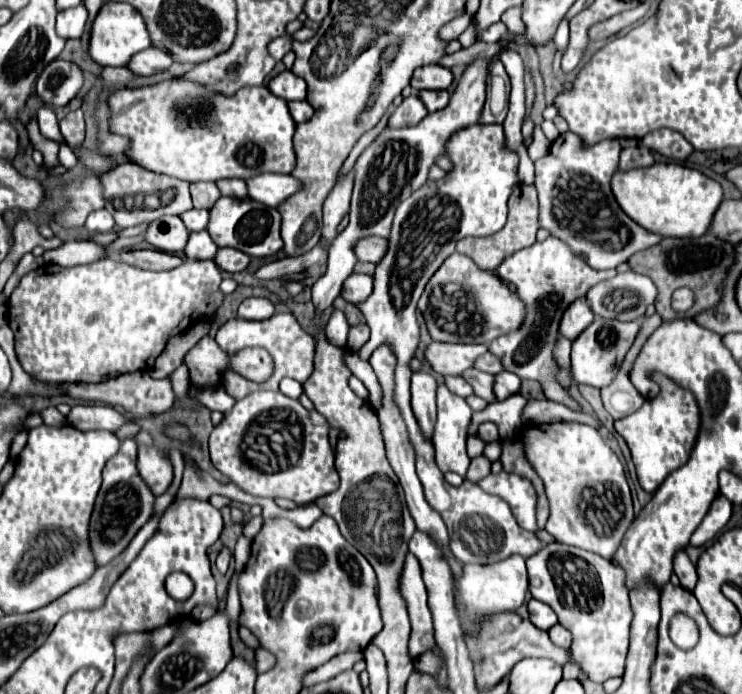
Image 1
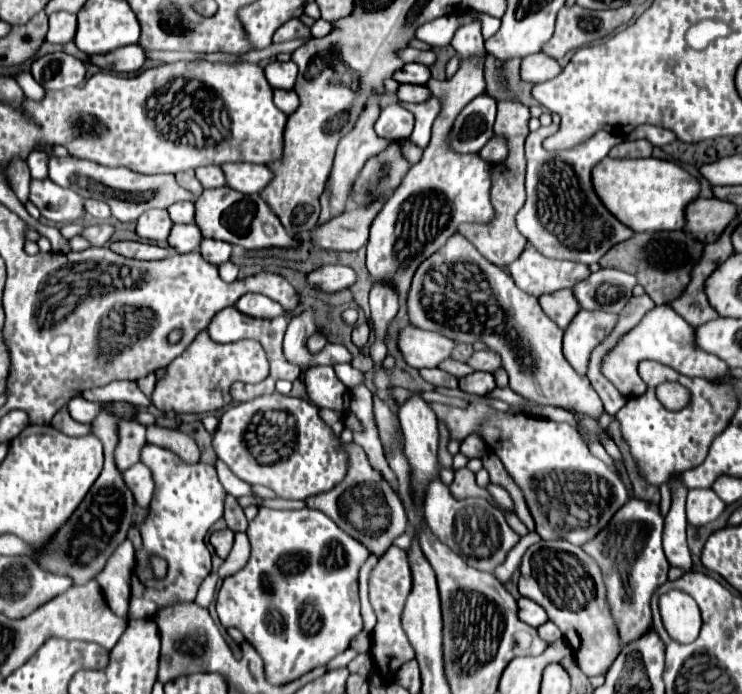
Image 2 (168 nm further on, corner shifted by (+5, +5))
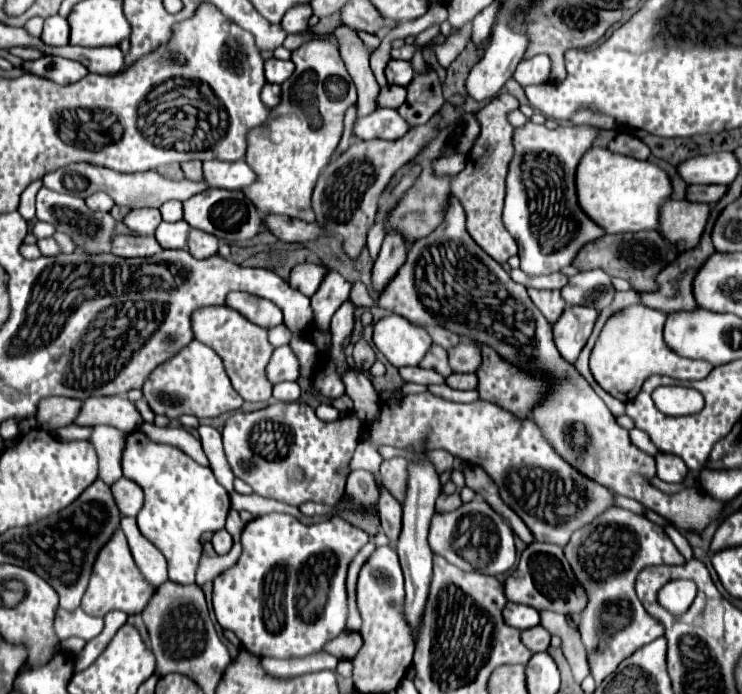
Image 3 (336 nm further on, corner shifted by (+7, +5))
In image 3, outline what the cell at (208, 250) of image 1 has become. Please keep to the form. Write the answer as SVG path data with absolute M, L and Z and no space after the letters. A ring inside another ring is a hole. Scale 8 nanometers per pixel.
M162 221L154 237L164 249L186 249L188 231L190 231L190 225L186 221L176 221L176 223Z

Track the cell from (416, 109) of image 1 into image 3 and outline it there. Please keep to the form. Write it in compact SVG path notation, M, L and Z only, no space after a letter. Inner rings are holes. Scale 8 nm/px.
M376 109L372 115L354 121L354 135L358 139L400 139L410 129L404 119L400 119L396 109Z

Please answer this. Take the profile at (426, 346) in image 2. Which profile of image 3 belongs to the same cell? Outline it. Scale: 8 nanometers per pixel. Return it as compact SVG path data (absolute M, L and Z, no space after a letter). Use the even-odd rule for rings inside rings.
M400 315L382 317L374 325L374 345L394 365L418 365L432 345L430 335Z

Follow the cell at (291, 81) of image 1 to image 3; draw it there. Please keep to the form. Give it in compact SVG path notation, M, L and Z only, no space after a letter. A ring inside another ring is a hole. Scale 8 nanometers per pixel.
M268 59L266 61L266 81L268 83L284 83L294 73L292 61L280 61L280 59Z

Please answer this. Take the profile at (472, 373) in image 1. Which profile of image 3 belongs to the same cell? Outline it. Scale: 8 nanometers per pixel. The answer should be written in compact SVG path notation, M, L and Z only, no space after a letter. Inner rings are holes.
M432 343L432 347L428 349L428 355L420 361L420 367L434 369L434 371L438 371L444 377L452 375L452 369L448 367L448 353L440 345L436 345L436 343Z

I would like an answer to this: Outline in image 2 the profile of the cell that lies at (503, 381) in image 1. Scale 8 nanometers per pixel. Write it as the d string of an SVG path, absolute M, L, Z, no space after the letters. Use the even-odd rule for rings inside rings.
M476 371L460 379L460 389L468 393L476 393L476 395L490 395L496 389L496 379L492 373Z

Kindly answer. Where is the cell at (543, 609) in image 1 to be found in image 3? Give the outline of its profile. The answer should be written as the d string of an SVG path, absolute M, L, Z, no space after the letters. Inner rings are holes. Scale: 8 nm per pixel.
M506 603L504 611L504 623L508 623L510 627L516 627L520 631L536 627L540 623L540 615L534 607L528 605L518 605L518 603Z

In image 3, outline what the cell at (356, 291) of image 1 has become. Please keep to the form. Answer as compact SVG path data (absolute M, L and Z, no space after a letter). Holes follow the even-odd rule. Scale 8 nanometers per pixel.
M302 263L302 265L296 265L290 271L288 285L296 287L296 291L312 297L316 293L316 289L320 287L320 281L324 279L324 275L326 275L326 267L312 265L312 263Z

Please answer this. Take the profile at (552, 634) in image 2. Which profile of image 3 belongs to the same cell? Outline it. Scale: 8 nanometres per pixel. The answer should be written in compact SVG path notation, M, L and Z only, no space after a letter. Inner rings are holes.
M542 625L532 627L532 629L524 629L524 631L520 633L520 639L522 639L522 643L524 643L530 651L534 651L534 653L546 651L548 645L550 645L550 633L548 633Z

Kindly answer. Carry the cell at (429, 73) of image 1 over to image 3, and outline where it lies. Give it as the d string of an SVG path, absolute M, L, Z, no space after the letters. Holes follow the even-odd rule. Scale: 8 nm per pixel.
M388 61L386 65L386 79L390 85L406 87L414 77L414 69L410 61Z

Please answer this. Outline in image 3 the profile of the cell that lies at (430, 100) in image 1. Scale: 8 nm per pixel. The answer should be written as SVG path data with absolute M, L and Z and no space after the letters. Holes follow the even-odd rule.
M386 85L380 89L380 95L376 97L376 105L378 107L392 107L398 109L404 103L406 97L406 89L398 87L398 85Z

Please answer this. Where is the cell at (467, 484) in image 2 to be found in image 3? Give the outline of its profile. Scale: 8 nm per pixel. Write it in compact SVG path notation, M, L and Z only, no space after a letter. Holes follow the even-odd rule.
M442 493L438 497L438 501L436 501L436 511L438 513L448 513L448 511L454 511L456 507L460 507L460 505L462 505L462 501L460 501L460 495L458 493L454 493L454 495Z

